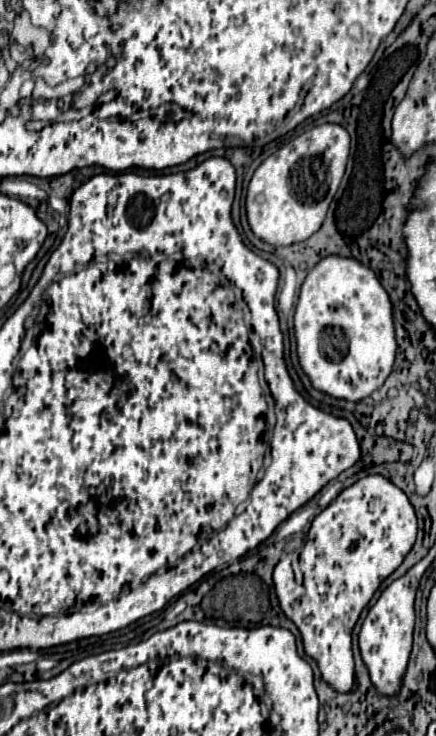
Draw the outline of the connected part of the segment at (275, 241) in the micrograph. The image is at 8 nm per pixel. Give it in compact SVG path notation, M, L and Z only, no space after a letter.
M333 123L307 129L269 155L253 173L247 189L247 219L253 233L271 245L293 245L317 233L345 173L347 157L349 133Z

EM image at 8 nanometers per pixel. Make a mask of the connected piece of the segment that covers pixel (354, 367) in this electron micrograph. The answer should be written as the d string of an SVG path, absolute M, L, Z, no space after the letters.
M327 255L305 277L295 309L295 337L297 355L303 371L311 377L315 389L329 393L337 399L361 401L383 385L391 373L397 341L393 325L393 305L387 291L379 283L373 269L365 267L353 257Z

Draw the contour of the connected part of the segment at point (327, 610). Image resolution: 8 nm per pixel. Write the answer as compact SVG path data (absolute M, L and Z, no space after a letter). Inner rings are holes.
M367 475L343 489L335 501L331 501L311 523L305 545L299 553L297 571L279 571L281 579L275 579L275 593L283 613L297 625L303 649L319 665L323 679L335 691L351 691L353 679L353 653L351 653L351 629L357 623L363 607L371 601L373 593L385 577L389 577L411 551L417 535L417 517L409 497L383 475ZM287 577L295 583L287 583Z

